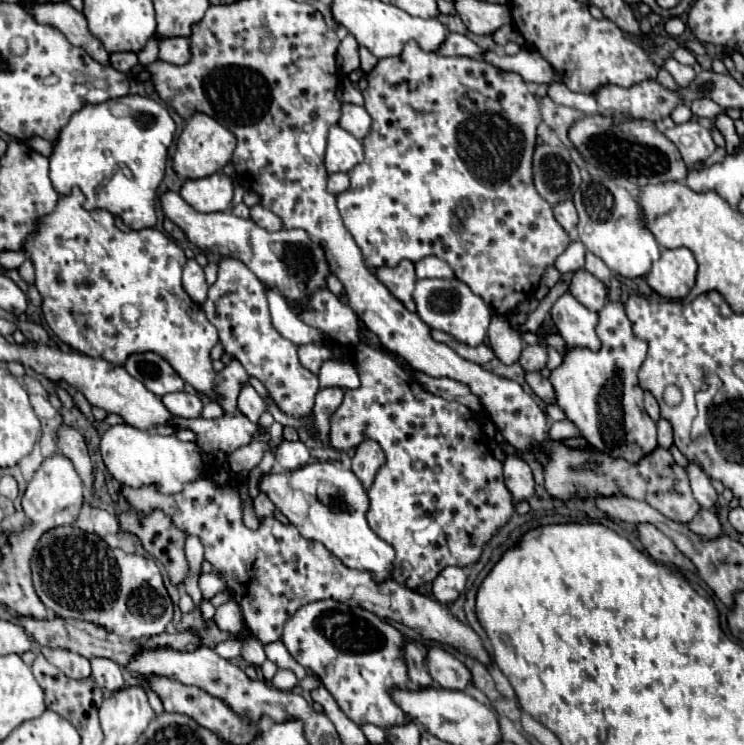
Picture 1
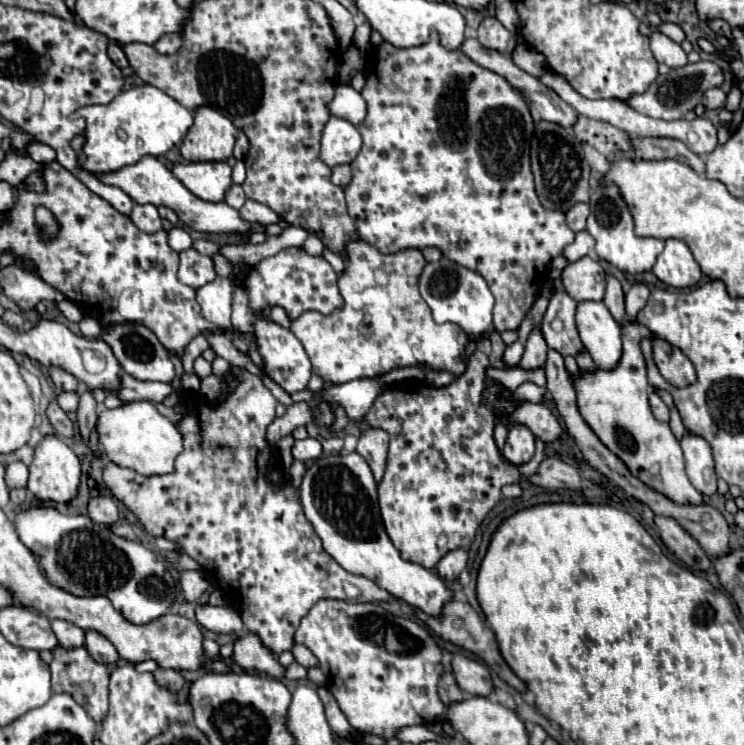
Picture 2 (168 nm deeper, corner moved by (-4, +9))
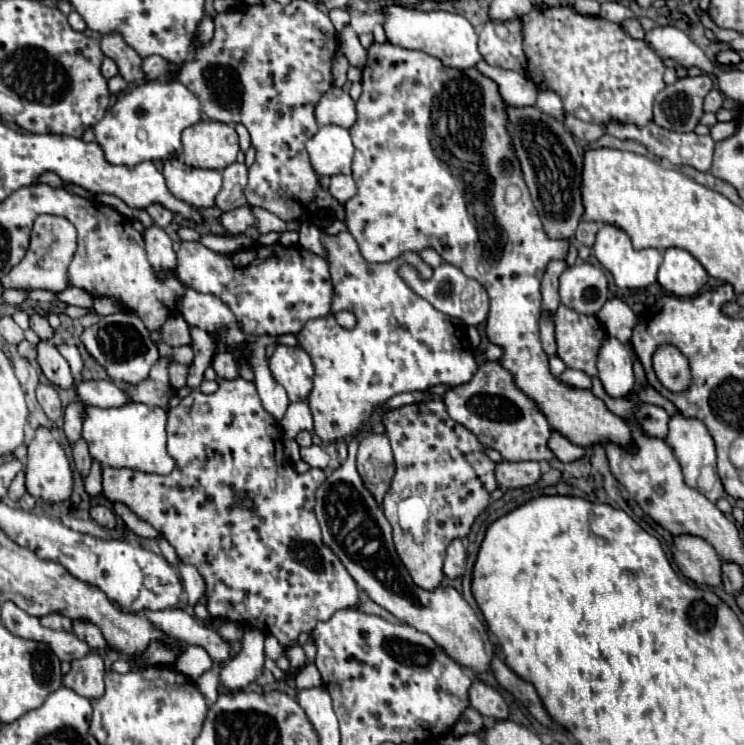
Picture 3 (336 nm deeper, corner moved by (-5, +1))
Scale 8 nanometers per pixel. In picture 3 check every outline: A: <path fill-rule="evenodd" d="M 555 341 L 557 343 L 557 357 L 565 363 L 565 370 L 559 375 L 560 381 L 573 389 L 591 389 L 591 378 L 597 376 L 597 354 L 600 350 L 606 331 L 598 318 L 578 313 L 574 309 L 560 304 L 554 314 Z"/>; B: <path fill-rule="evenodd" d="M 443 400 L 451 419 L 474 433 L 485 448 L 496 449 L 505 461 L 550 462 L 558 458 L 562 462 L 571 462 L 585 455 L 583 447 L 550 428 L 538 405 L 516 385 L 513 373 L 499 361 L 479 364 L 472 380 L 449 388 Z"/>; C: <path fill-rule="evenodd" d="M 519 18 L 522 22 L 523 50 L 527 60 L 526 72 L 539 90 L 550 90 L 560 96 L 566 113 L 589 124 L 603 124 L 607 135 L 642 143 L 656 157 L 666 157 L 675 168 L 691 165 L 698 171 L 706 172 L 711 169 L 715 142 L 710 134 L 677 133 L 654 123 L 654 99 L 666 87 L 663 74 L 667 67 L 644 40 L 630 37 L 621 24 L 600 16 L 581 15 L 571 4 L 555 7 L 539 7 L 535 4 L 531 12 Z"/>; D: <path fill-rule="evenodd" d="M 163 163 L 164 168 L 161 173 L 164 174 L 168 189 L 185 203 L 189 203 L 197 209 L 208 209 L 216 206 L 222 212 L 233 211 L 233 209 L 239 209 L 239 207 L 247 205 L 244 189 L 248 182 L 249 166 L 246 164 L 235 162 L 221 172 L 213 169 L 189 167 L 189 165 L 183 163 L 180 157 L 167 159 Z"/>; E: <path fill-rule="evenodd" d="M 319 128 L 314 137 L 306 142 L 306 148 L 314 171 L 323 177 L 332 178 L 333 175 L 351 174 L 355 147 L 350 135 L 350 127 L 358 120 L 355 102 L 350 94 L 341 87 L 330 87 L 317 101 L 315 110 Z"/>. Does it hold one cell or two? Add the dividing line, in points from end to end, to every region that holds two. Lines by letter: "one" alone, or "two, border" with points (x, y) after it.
A: two, border (565, 368), (575, 368), (591, 377)
B: two, border (551, 429), (546, 443), (555, 457)
C: two, border (653, 120), (642, 126), (632, 123), (621, 123), (615, 119), (606, 120), (602, 123)
D: two, border (221, 172), (222, 183), (215, 194), (215, 205)
E: two, border (319, 126), (323, 124), (337, 124), (349, 129)

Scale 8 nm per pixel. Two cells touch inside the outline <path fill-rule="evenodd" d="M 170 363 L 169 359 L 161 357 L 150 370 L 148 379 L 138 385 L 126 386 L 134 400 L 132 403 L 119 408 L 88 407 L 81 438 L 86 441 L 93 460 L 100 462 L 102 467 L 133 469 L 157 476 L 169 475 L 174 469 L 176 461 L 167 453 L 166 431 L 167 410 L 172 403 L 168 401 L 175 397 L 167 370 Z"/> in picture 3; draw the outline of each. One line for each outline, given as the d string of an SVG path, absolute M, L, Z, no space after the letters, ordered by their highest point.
M161 357L150 370L148 379L141 381L138 385L126 386L135 402L169 410L172 402L168 403L168 401L170 397L172 400L175 397L175 390L170 385L167 370L170 363L169 359Z
M135 401L119 408L89 406L81 438L86 441L93 460L100 462L102 467L169 475L176 461L167 453L167 418L167 409Z

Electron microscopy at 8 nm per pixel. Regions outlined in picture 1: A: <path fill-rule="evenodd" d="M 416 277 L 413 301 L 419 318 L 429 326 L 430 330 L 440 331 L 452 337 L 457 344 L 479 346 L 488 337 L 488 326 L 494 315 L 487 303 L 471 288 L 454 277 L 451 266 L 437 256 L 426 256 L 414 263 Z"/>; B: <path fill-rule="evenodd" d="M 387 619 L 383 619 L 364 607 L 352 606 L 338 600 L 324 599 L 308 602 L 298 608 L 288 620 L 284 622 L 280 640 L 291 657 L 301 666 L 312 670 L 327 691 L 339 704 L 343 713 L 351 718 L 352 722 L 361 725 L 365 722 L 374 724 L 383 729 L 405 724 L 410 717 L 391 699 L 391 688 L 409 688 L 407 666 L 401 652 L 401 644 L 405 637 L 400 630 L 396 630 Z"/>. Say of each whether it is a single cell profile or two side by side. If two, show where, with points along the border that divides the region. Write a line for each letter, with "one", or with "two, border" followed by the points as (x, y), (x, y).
A: two, border (453, 277), (450, 279), (442, 277), (418, 279)
B: one

